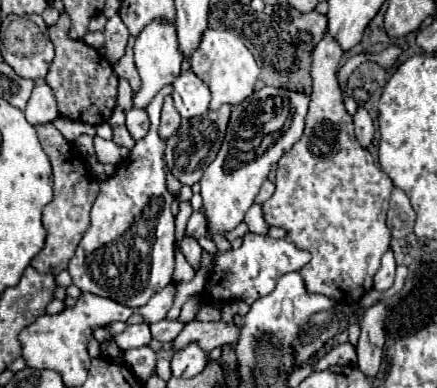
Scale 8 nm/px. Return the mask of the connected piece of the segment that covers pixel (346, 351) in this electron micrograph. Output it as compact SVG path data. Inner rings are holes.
M345 342L345 344L339 344L335 346L325 358L321 358L319 362L313 364L313 370L327 370L329 366L335 366L335 364L347 364L347 366L355 366L357 364L357 352L355 348Z

